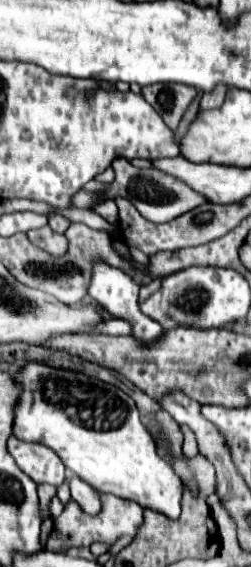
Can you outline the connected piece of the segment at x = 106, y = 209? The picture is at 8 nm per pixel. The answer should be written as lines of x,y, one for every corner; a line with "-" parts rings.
102,203
94,207
94,211
105,218
110,224
118,224
118,208
115,203

